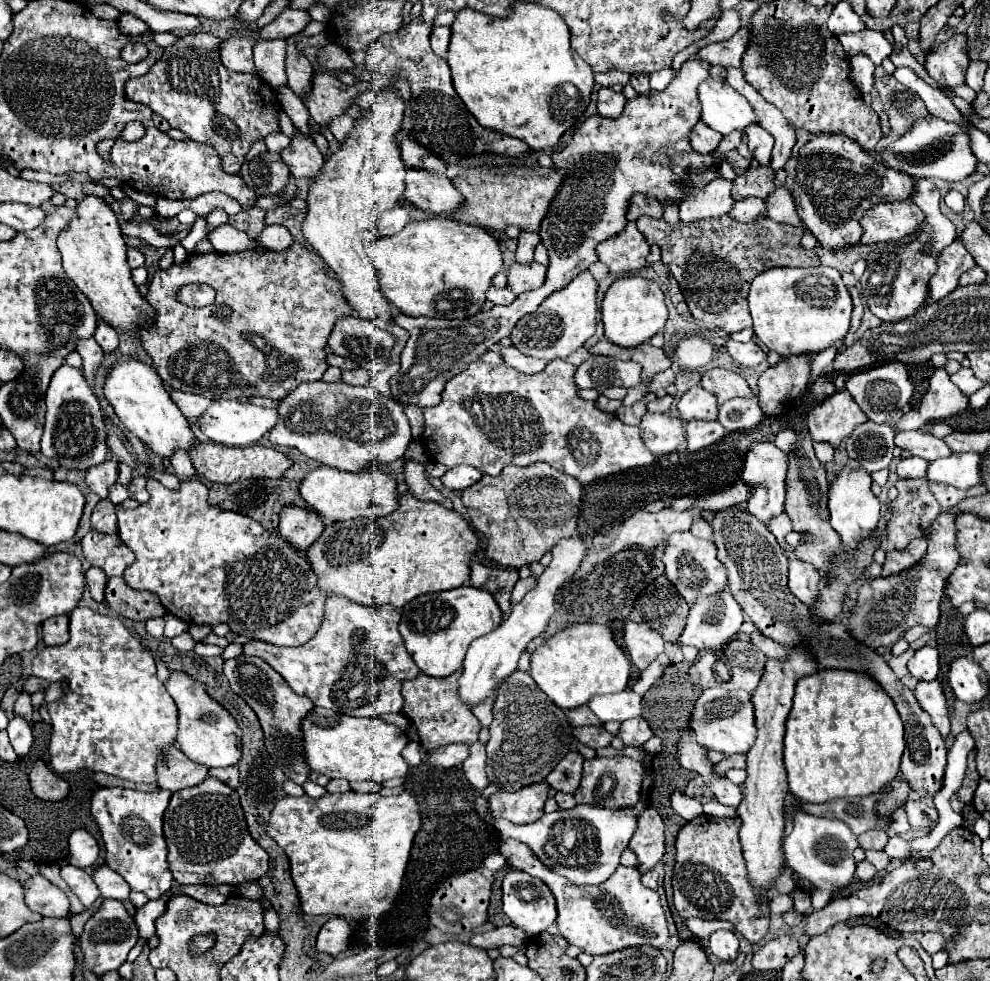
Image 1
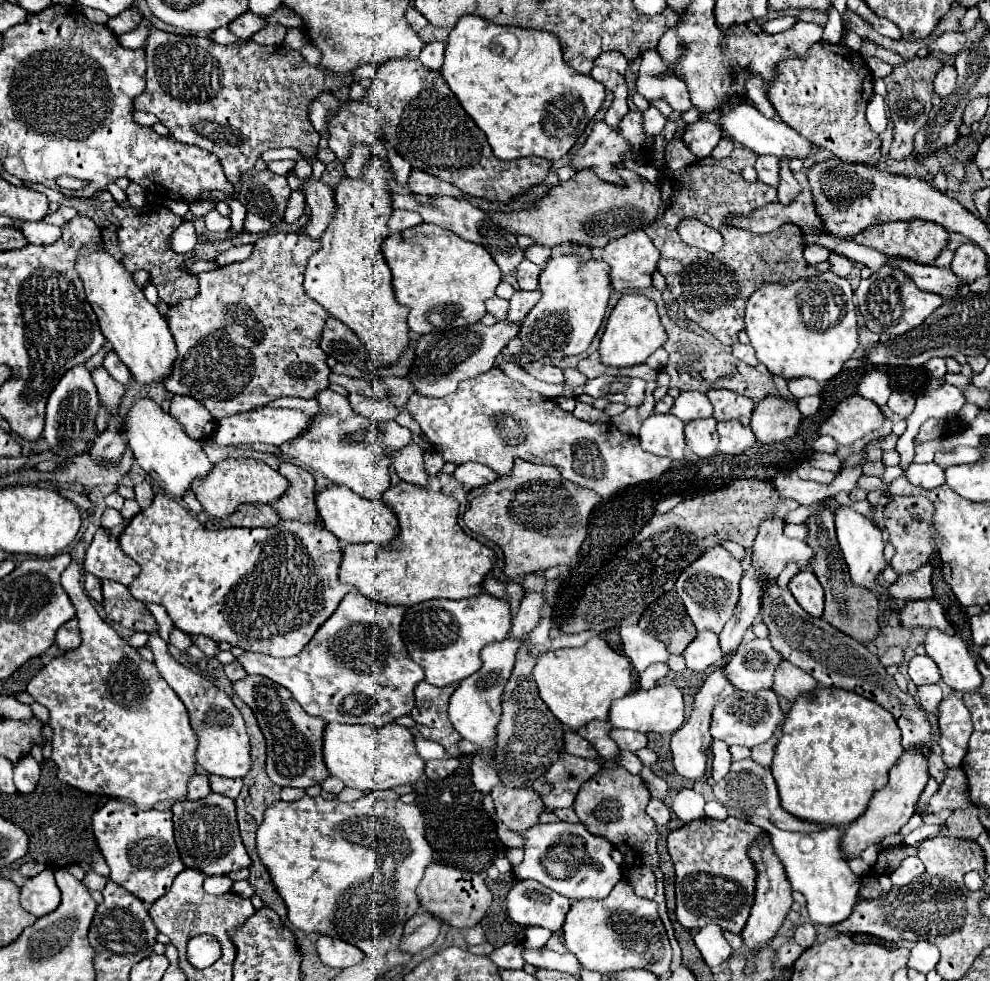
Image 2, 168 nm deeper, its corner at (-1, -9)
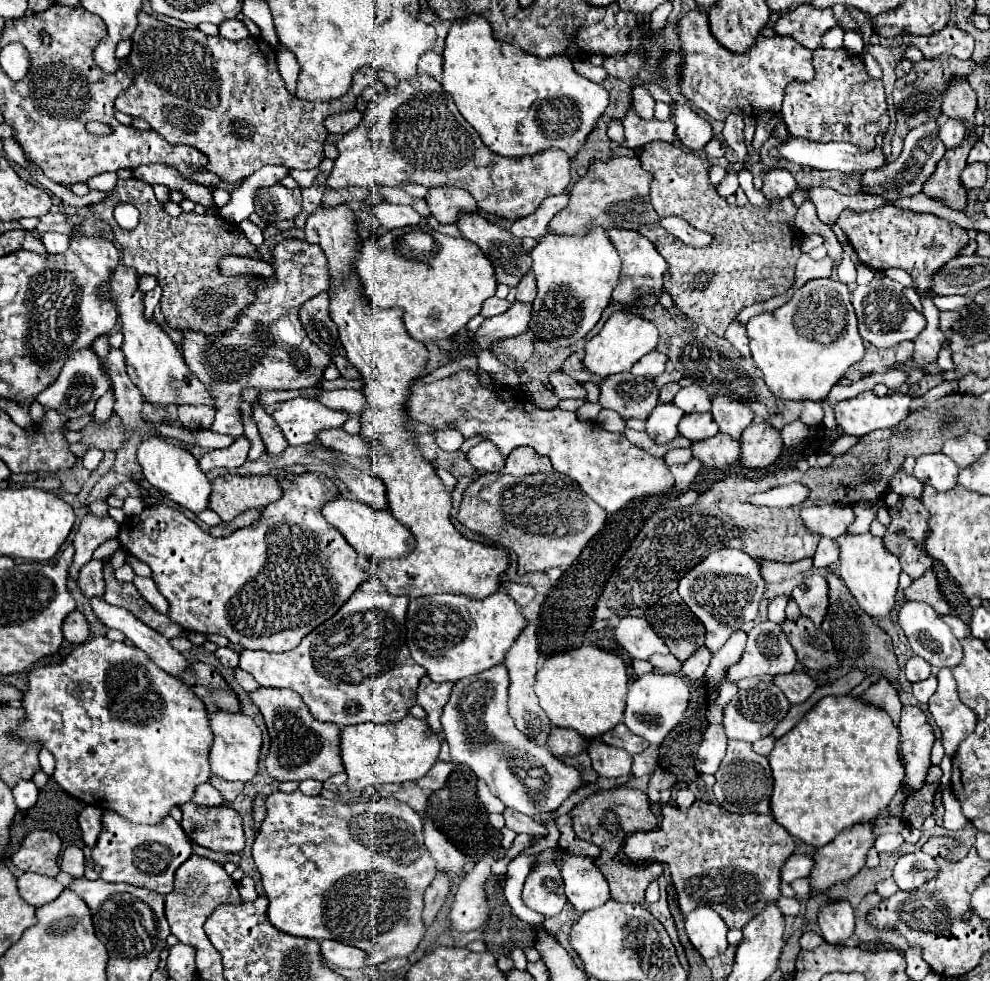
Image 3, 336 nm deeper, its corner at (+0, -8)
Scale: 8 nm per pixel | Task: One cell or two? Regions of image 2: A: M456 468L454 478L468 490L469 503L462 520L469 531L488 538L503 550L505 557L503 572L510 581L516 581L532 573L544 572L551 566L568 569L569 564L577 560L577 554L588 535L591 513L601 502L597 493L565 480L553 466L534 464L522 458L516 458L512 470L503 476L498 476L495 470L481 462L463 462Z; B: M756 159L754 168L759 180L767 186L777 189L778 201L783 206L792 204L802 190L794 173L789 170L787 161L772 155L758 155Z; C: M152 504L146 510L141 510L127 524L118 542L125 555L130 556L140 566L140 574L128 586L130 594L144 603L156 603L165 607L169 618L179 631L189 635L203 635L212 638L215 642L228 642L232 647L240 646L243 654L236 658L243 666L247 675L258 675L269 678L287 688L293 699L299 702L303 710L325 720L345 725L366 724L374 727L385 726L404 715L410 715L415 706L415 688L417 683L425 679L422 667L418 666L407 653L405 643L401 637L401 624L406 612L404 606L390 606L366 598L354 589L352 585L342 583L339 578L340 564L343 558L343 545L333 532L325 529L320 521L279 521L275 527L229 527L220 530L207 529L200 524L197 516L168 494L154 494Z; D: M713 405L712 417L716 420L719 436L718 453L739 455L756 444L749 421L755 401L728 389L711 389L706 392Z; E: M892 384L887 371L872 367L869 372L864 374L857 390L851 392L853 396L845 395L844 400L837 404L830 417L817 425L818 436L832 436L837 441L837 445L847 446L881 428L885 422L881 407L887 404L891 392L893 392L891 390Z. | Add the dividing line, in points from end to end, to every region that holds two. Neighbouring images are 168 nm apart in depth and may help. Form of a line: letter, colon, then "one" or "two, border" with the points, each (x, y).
A: two, border (498, 476), (488, 483), (472, 487), (468, 490)
B: two, border (780, 159), (779, 182), (776, 188)
C: two, border (354, 589), (338, 603), (331, 615), (298, 653), (278, 657), (264, 652), (244, 651)
D: two, border (716, 423), (735, 418), (747, 427)
E: two, border (855, 391), (864, 397), (872, 399), (880, 407)

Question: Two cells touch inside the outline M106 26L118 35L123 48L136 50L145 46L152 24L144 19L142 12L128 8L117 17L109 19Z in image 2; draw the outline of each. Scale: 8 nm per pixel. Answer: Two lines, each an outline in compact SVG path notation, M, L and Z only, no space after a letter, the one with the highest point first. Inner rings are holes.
M128 8L128 10L121 12L117 17L109 19L106 26L109 27L114 34L120 35L120 33L136 30L142 20L144 20L142 12Z
M144 19L140 22L139 27L131 32L120 33L118 35L119 42L123 48L130 48L136 50L143 48L146 44L147 36L149 36L151 21Z

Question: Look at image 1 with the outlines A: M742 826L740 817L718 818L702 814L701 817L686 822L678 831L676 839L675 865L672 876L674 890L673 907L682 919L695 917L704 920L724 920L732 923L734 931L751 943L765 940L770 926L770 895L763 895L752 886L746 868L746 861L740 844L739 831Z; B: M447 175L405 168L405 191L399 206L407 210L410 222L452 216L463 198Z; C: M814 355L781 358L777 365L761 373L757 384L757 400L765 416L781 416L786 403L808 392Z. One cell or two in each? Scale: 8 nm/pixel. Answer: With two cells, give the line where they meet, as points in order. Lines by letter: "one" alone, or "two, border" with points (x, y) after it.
A: one
B: two, border (402, 198), (419, 208), (436, 216)
C: one

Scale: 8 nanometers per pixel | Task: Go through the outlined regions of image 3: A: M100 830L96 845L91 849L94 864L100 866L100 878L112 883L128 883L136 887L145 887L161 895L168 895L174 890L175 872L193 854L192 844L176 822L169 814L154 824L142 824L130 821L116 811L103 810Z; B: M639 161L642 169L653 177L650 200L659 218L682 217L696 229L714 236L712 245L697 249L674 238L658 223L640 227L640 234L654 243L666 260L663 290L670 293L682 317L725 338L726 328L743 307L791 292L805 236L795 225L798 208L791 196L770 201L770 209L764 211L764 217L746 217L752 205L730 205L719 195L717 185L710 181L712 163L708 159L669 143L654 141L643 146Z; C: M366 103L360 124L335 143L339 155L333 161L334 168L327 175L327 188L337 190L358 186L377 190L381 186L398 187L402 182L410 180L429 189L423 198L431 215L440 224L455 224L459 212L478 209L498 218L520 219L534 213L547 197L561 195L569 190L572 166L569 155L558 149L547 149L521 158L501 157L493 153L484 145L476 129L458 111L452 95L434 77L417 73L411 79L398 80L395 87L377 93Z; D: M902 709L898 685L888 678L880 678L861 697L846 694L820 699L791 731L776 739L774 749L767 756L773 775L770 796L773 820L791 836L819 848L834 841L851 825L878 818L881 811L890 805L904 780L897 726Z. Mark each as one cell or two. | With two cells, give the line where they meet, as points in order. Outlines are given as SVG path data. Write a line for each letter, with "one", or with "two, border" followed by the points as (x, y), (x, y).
A: one
B: one
C: two, border (429, 189), (436, 185), (458, 186), (463, 188), (474, 199), (478, 208)
D: two, border (860, 698), (879, 706), (896, 724)

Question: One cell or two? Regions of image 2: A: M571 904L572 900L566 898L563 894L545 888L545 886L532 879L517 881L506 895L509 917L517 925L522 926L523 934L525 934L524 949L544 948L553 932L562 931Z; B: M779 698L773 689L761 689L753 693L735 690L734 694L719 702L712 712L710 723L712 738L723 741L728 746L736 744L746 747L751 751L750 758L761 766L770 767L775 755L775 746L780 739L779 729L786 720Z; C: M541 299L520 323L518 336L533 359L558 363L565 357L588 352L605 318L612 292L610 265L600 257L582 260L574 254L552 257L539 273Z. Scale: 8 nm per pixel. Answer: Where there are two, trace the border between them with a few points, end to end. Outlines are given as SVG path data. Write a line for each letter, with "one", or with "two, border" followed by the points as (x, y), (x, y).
A: two, border (522, 927), (524, 925), (542, 925), (551, 933)
B: two, border (777, 733), (774, 733), (750, 749)
C: one

